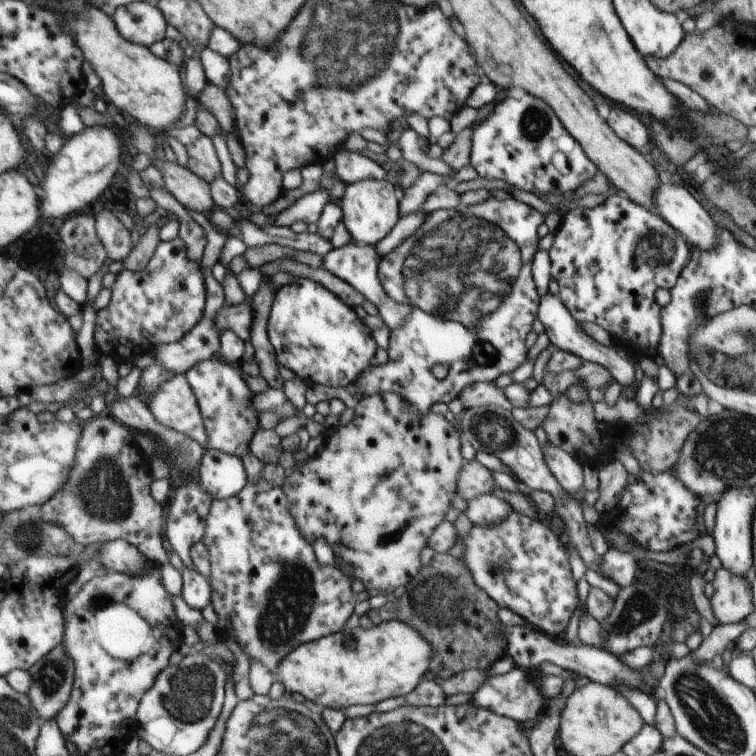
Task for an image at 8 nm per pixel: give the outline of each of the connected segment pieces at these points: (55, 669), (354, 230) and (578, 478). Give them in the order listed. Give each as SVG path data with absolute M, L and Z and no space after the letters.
M61 643L34 664L29 672L33 677L33 684L28 692L32 705L45 721L51 721L70 701L74 689L76 662Z
M365 179L344 185L343 196L339 197L342 210L342 221L349 231L352 240L358 244L374 246L382 238L389 236L399 222L399 198L395 188L383 179Z
M548 441L540 450L549 472L562 485L562 489L570 496L575 494L582 486L581 464L568 452Z

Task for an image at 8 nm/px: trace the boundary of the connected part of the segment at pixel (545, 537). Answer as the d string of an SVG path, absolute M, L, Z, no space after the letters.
M511 511L500 523L485 528L473 527L469 536L463 538L465 553L460 558L469 569L475 584L500 607L505 607L518 614L530 628L535 628L545 634L557 634L567 626L569 616L575 610L577 594L575 582L569 572L565 548L555 534L551 534L545 524L537 520L521 516Z

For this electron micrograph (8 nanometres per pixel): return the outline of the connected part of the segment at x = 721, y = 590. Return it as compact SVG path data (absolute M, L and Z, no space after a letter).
M720 567L709 575L713 586L710 605L718 624L738 623L754 610L754 594L745 577Z

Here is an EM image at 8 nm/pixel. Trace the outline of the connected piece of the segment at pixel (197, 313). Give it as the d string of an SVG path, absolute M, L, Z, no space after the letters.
M179 236L158 244L149 268L140 271L123 268L117 274L111 292L111 302L97 312L93 339L99 355L109 356L118 365L135 362L143 354L153 353L159 345L181 341L205 316L208 290L201 265L189 256L187 243Z

